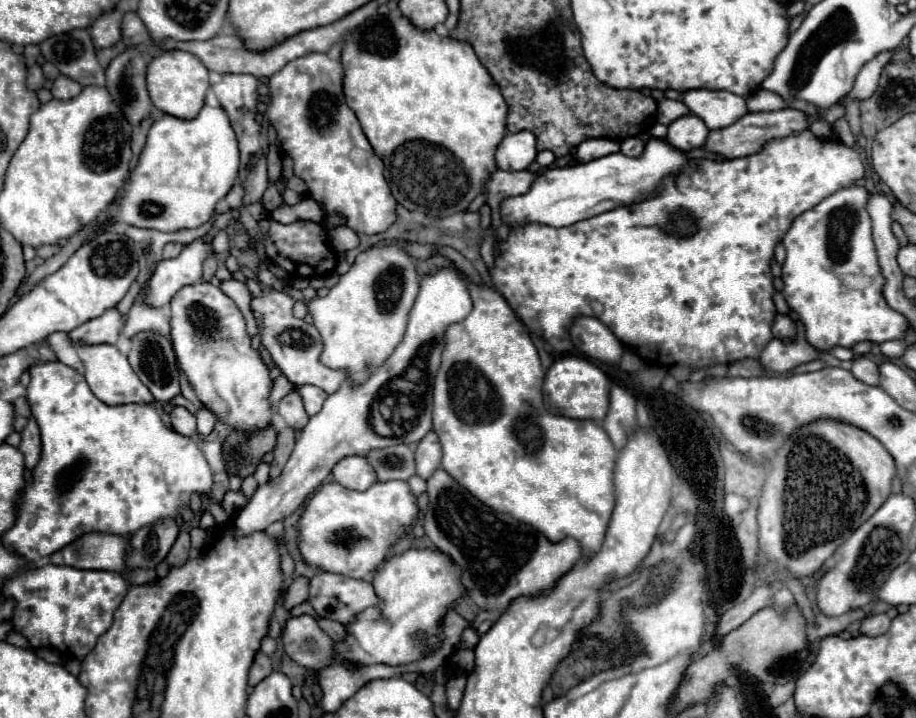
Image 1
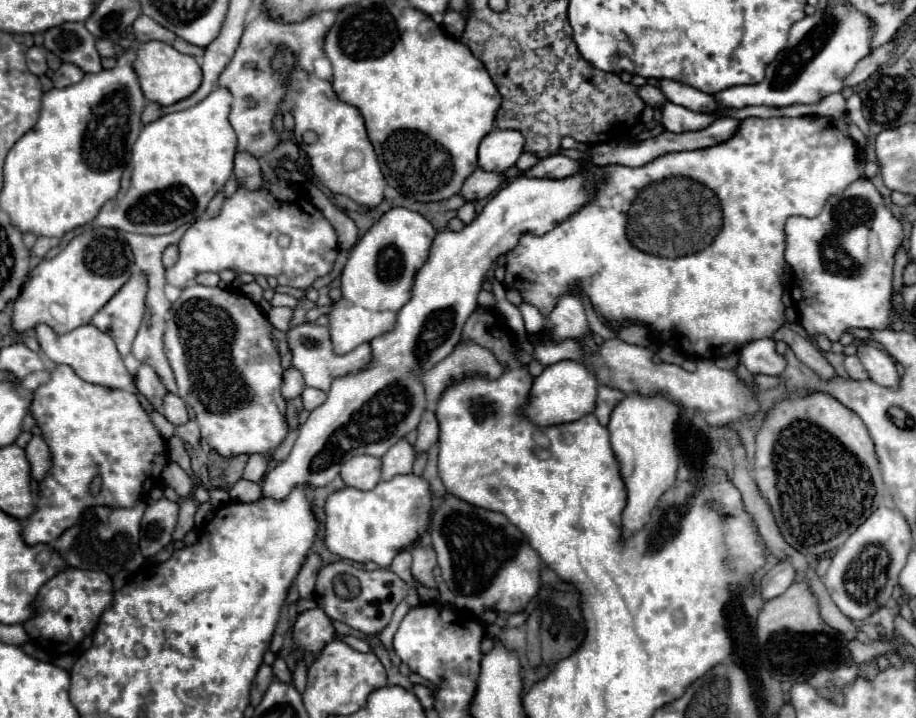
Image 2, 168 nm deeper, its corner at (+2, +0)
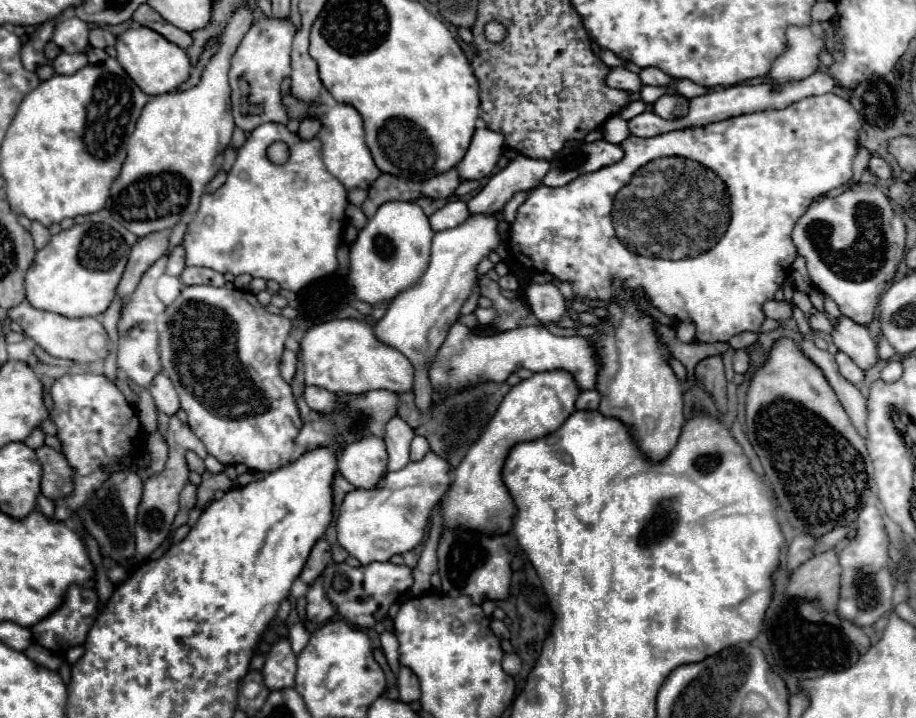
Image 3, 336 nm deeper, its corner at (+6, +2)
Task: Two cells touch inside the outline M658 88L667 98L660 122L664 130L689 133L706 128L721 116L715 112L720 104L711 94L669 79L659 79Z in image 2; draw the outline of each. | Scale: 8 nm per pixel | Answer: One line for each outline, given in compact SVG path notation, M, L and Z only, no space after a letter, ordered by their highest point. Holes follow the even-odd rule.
M659 79L659 90L673 104L680 104L694 112L714 113L720 105L713 95L705 94L692 86L669 79Z
M667 100L662 107L661 124L664 130L674 133L689 133L709 126L713 120L720 118L719 113L694 112Z

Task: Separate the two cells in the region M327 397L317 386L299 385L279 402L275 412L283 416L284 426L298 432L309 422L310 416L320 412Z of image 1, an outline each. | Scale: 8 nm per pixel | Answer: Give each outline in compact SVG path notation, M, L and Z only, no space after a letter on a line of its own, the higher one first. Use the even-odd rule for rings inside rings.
M299 385L294 387L299 393L299 397L302 398L305 411L309 416L315 416L323 408L323 403L327 399L328 395L318 388L312 385Z
M295 389L279 402L275 412L276 414L279 412L283 416L284 426L290 427L296 432L303 430L310 418L305 411L302 398L299 397L299 393Z

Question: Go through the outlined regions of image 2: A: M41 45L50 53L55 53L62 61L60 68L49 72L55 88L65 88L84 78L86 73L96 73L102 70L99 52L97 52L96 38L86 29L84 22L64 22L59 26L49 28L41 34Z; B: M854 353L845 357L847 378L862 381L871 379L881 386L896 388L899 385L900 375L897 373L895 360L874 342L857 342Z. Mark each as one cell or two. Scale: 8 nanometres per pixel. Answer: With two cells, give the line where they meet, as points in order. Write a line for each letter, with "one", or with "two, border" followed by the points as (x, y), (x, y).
A: two, border (62, 63), (73, 63), (86, 72)
B: two, border (854, 352), (862, 365), (869, 378)

